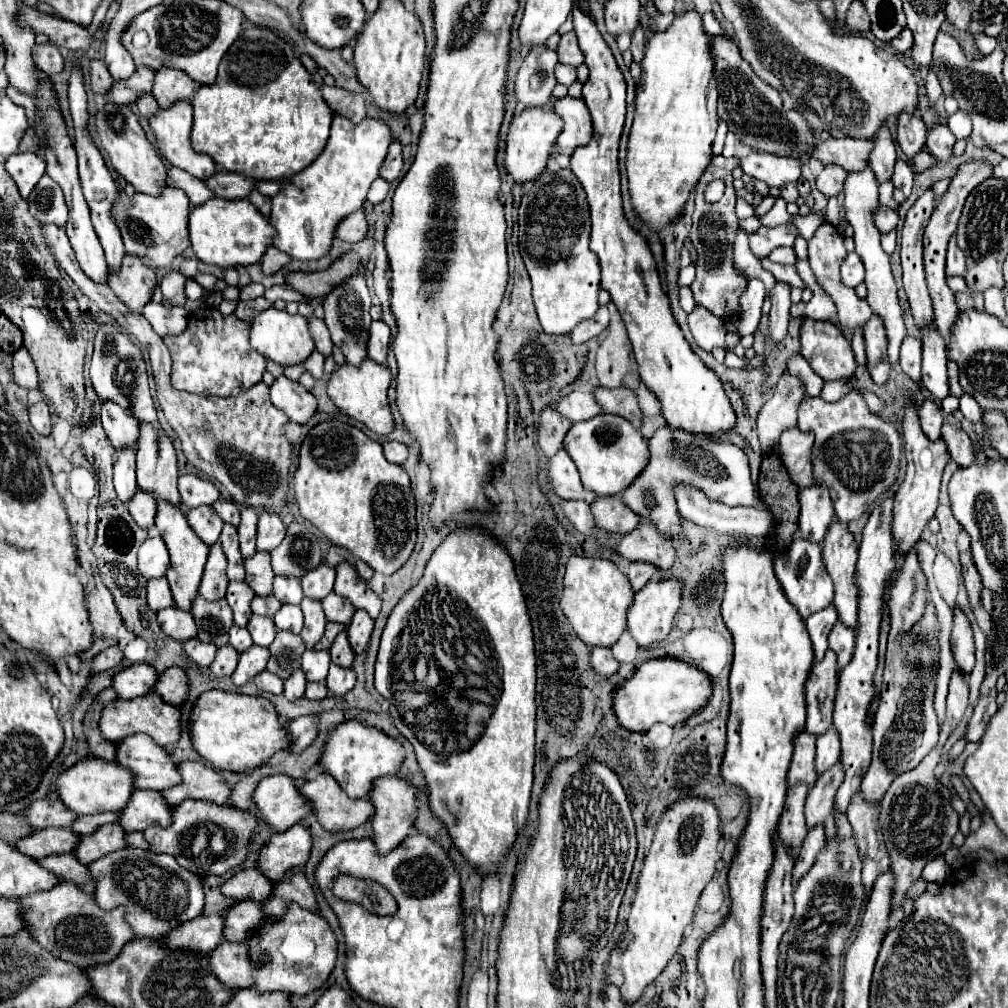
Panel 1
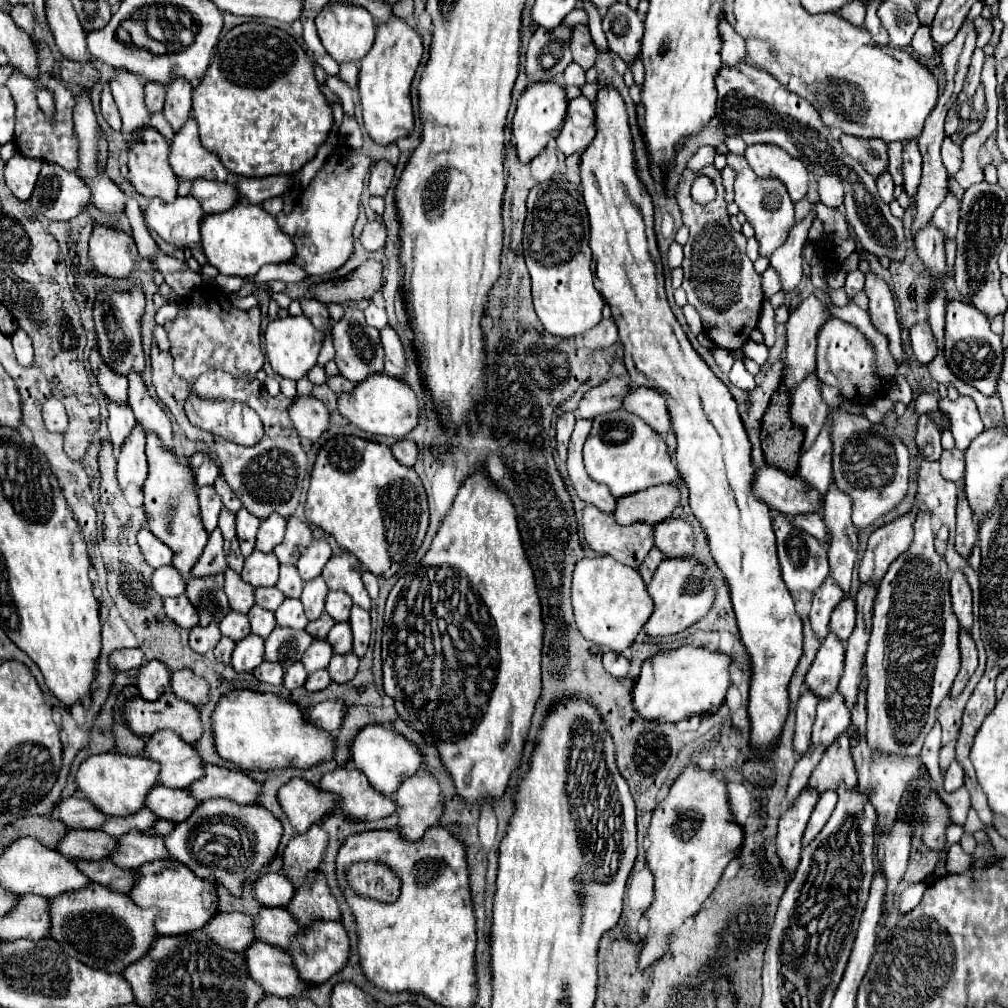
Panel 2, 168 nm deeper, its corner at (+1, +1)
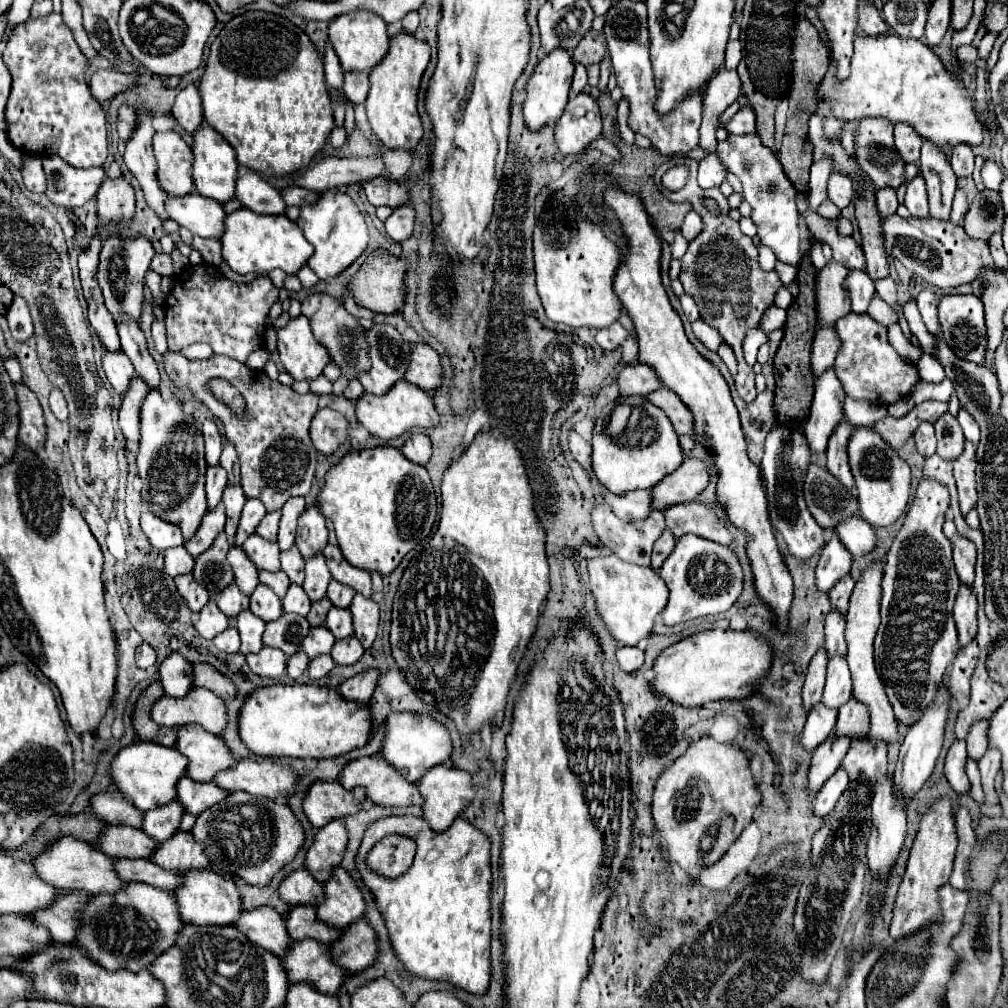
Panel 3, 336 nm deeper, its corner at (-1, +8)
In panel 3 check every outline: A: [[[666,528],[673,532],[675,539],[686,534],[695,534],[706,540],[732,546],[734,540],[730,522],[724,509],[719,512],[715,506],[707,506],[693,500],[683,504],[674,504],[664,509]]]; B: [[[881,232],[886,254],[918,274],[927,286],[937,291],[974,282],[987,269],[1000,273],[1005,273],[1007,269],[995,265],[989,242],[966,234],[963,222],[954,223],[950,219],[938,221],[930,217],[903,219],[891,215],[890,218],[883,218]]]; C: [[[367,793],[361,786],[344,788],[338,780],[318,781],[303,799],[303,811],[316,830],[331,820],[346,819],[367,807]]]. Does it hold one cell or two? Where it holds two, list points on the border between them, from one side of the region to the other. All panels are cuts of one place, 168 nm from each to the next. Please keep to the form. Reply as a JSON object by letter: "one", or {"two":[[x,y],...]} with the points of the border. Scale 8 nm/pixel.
{"A":"one","B":"one","C":"one"}

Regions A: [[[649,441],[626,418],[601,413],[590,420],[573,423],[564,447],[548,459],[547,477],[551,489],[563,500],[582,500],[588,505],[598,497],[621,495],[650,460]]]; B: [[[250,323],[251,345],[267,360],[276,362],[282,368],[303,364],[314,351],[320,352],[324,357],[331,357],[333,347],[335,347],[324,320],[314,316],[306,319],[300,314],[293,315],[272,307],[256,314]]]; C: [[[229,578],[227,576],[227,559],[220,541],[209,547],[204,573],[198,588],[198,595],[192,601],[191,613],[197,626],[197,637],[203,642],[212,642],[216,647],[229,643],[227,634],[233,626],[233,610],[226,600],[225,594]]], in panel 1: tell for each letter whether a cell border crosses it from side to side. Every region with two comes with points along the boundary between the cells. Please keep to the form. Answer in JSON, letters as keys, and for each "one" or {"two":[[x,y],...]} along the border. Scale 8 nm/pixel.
{"A":{"two":[[562,449],[576,466],[580,481],[598,496]]},"B":{"two":[[307,319],[308,329],[314,342],[315,350]]},"C":{"two":[[198,594],[211,600],[224,597]]}}

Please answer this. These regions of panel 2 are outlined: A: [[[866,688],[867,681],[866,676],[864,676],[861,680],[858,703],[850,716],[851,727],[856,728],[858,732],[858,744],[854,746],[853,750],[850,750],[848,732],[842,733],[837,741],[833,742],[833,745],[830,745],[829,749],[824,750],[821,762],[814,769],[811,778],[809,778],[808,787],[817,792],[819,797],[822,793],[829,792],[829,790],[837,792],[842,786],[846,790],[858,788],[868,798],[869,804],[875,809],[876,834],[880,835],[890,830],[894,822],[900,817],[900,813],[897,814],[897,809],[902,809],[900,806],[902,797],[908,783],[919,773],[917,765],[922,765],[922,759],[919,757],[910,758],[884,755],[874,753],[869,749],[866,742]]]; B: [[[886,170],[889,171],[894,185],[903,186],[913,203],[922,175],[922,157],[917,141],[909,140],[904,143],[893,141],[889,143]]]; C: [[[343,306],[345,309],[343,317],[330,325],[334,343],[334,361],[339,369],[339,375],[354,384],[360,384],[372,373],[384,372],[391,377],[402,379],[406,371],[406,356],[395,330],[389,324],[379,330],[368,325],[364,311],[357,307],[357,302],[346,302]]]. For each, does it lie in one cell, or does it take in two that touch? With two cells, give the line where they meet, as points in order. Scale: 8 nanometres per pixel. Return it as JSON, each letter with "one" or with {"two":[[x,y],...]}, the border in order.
{"A":{"two":[[852,750],[851,755],[858,787]]},"B":{"two":[[903,143],[901,152],[903,185]]},"C":{"two":[[378,330],[380,345],[383,350],[384,371]]}}

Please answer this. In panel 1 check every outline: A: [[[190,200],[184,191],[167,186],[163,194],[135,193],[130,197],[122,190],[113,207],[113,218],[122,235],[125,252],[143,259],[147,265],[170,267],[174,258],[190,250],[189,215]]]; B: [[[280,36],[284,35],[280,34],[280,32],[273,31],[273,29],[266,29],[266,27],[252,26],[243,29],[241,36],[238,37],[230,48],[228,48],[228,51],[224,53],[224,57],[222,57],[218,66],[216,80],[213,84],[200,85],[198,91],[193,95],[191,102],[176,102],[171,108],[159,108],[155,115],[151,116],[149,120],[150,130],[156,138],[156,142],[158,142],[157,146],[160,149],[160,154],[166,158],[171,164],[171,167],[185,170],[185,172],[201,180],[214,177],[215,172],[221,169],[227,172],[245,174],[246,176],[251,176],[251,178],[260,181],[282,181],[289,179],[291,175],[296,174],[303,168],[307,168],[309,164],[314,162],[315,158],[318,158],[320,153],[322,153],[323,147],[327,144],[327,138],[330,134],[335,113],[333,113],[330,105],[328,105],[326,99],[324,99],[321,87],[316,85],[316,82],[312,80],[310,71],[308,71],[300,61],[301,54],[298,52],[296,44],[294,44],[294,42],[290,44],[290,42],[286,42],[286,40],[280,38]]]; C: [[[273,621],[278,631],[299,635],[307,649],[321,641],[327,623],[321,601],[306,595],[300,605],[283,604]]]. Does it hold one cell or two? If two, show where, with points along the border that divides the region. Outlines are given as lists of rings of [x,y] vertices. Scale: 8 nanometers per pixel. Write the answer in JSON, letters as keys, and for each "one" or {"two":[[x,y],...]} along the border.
{"A":"one","B":{"two":[[190,102],[193,118],[190,131],[191,146],[197,151],[206,153],[218,169]]},"C":{"two":[[300,605],[302,613],[300,634]]}}

